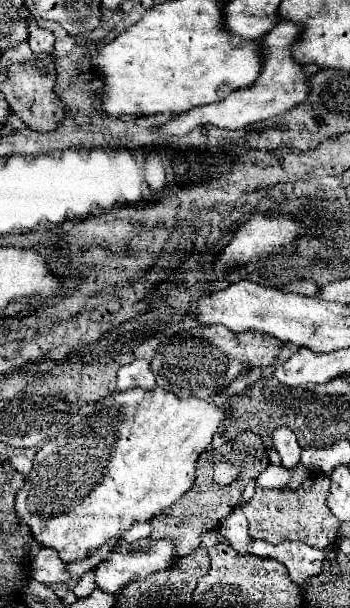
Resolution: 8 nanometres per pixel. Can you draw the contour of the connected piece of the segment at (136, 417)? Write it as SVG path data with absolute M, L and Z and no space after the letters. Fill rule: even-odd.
M156 386L154 390L142 390L142 388L130 388L126 392L116 392L116 394L108 394L108 402L98 402L94 412L84 416L78 424L66 424L66 432L62 432L62 436L58 436L58 440L48 440L34 456L34 466L30 470L30 474L26 476L26 482L22 486L22 490L16 494L16 510L22 516L22 522L30 526L32 536L42 544L42 546L52 546L60 552L60 558L67 563L81 560L84 556L90 554L100 548L106 540L110 538L118 538L124 530L128 530L132 526L132 522L148 522L152 520L156 514L164 512L166 508L170 508L178 498L182 498L196 480L196 462L200 458L200 452L204 452L210 442L212 436L218 432L218 428L224 424L228 416L228 410L224 406L218 406L214 402L202 402L194 396L188 398L178 398L172 392L166 392L164 388ZM98 454L108 454L108 460L102 460L102 456Z

